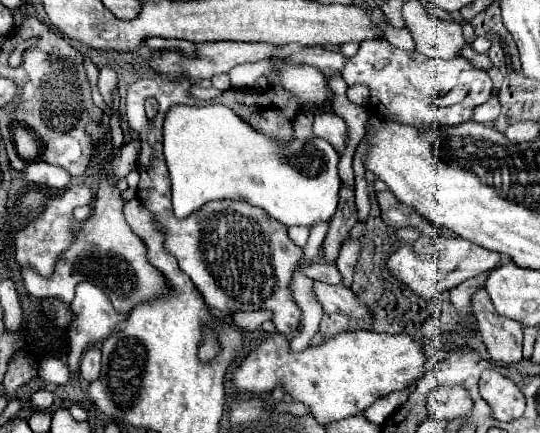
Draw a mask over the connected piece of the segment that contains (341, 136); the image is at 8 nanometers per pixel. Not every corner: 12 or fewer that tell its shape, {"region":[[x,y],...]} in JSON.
{"region":[[333,112],[315,114],[313,134],[347,148],[347,122]]}

